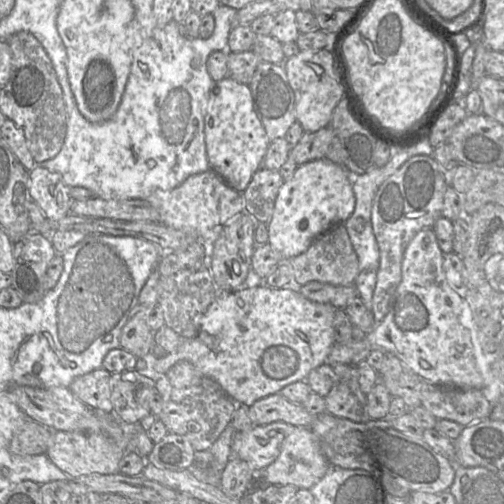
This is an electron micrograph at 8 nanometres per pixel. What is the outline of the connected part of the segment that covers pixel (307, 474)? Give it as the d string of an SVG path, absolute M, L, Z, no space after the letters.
M295 426L283 441L277 459L258 473L257 482L259 485L293 485L298 489L310 489L326 475L330 467L317 436L309 427Z

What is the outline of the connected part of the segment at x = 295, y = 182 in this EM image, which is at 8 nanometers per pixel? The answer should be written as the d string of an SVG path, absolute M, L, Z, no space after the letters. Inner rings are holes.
M327 159L314 160L300 165L293 177L283 183L275 200L273 215L267 222L268 244L281 254L282 262L305 252L321 234L347 220L355 210L353 176L341 165Z

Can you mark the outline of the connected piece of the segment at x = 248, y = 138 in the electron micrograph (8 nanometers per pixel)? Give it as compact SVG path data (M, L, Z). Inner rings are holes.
M226 77L215 82L204 118L204 134L211 170L233 189L243 192L254 173L261 168L270 139L255 110L248 84Z

